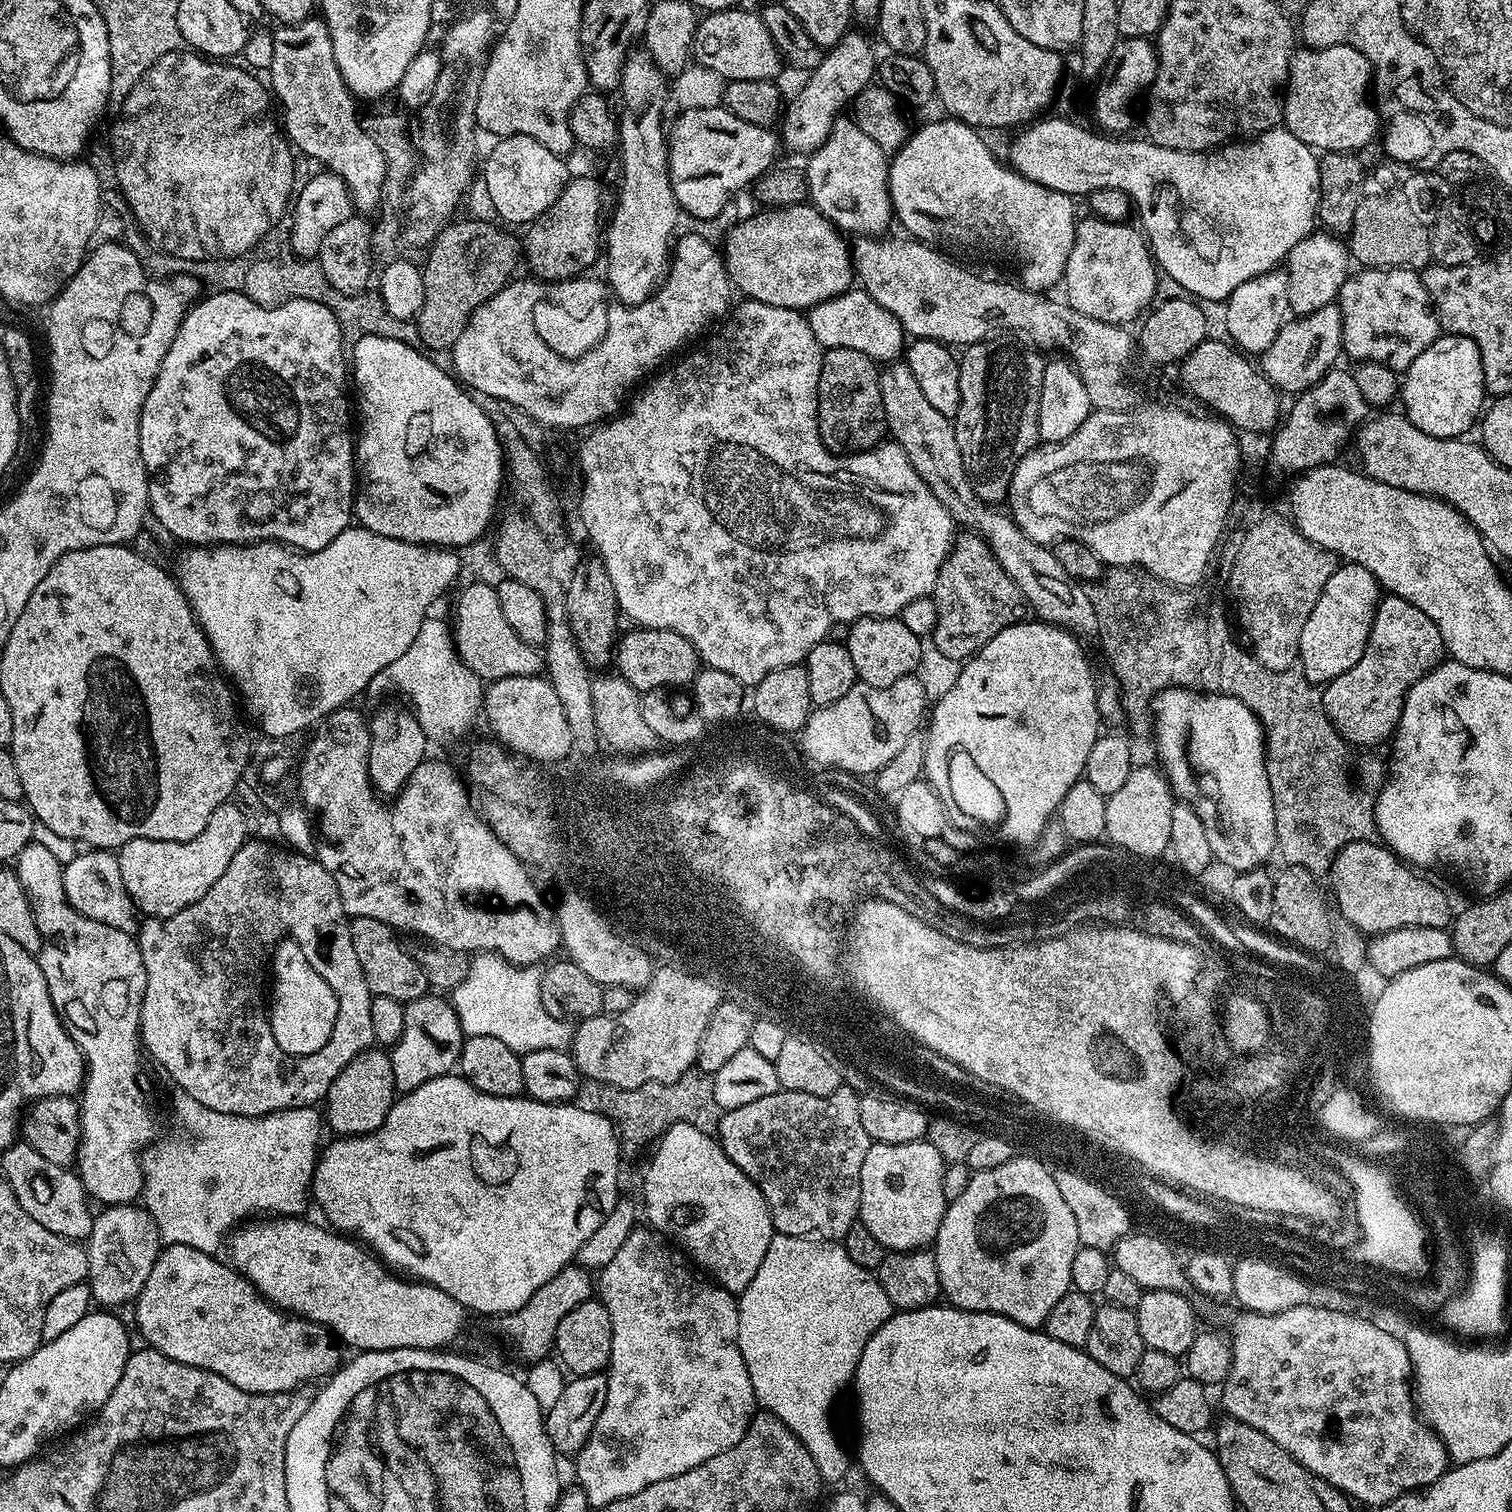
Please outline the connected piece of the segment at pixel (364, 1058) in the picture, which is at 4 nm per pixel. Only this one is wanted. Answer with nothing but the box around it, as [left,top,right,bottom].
[326,1046,398,1137]

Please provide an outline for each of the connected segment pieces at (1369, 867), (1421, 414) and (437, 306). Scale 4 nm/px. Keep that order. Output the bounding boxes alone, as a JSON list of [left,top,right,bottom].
[[1331,840,1454,937],[1402,334,1486,440],[414,220,522,353]]

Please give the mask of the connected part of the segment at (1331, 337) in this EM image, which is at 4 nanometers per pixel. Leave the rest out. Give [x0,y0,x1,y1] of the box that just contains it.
[1258,302,1343,394]

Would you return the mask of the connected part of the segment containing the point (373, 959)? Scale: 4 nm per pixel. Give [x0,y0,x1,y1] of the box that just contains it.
[348,916,430,1005]

